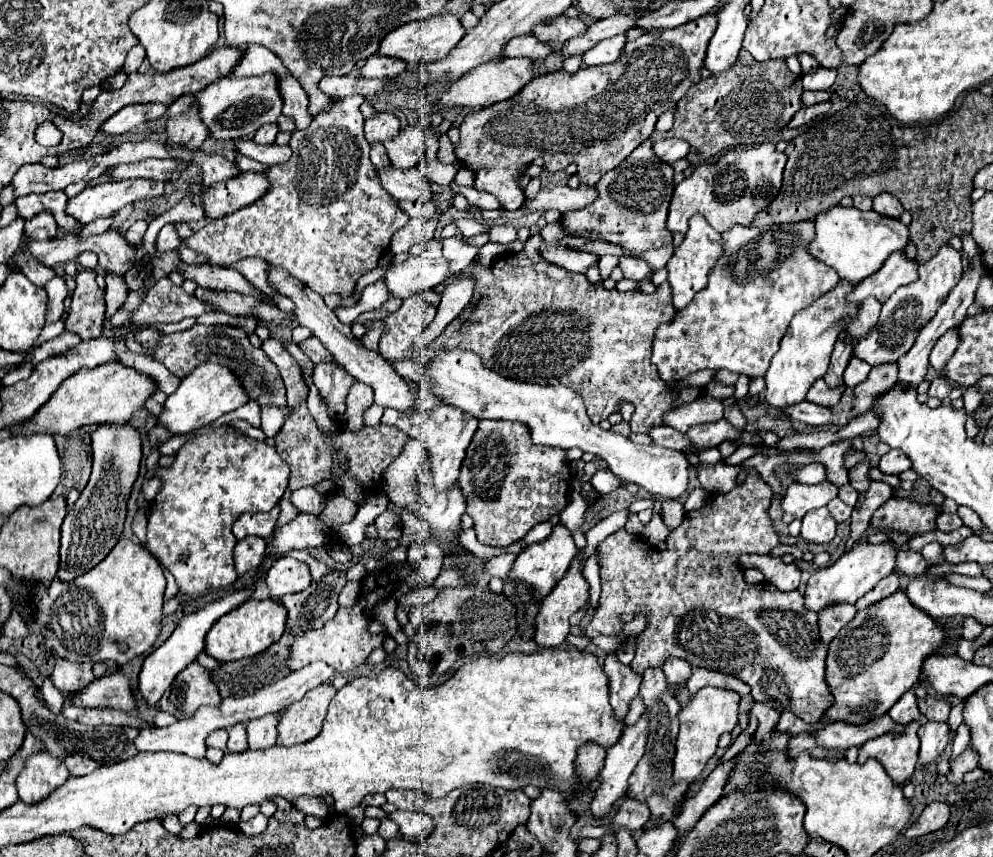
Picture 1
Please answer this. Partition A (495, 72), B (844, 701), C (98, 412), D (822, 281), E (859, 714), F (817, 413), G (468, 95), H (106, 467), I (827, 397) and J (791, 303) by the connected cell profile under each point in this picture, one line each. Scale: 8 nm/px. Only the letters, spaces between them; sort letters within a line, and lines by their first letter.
A G
B E
C
D J
F
H
I

